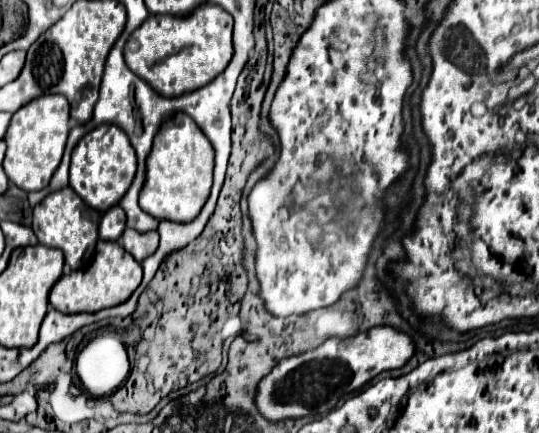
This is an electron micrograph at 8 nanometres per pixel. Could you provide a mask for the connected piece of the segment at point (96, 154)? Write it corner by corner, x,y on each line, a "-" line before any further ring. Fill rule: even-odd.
103,123
89,131
75,147
71,155
71,171
69,171
69,185
83,197
83,201
97,209
97,211
107,211
111,205
117,205
125,191
129,189
137,169
137,159
135,159
135,149
129,143
129,137
119,129
117,125

